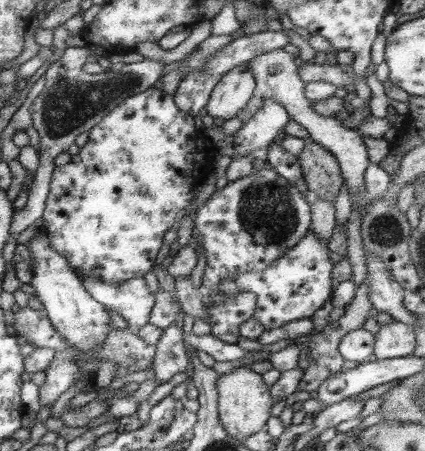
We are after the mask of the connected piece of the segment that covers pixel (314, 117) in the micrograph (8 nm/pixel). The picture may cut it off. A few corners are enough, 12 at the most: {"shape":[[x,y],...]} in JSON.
{"shape":[[277,48],[252,67],[263,98],[279,102],[316,144],[337,157],[353,207],[373,200],[360,131],[322,116],[305,95],[294,54]]}

